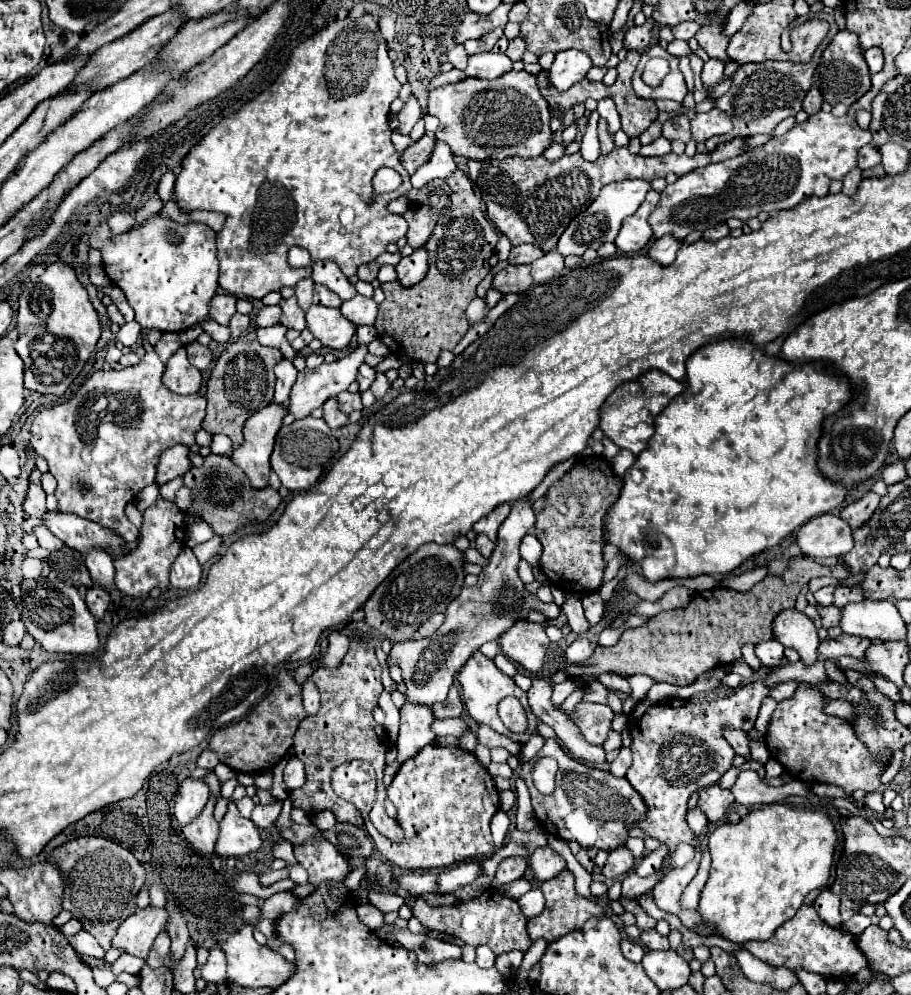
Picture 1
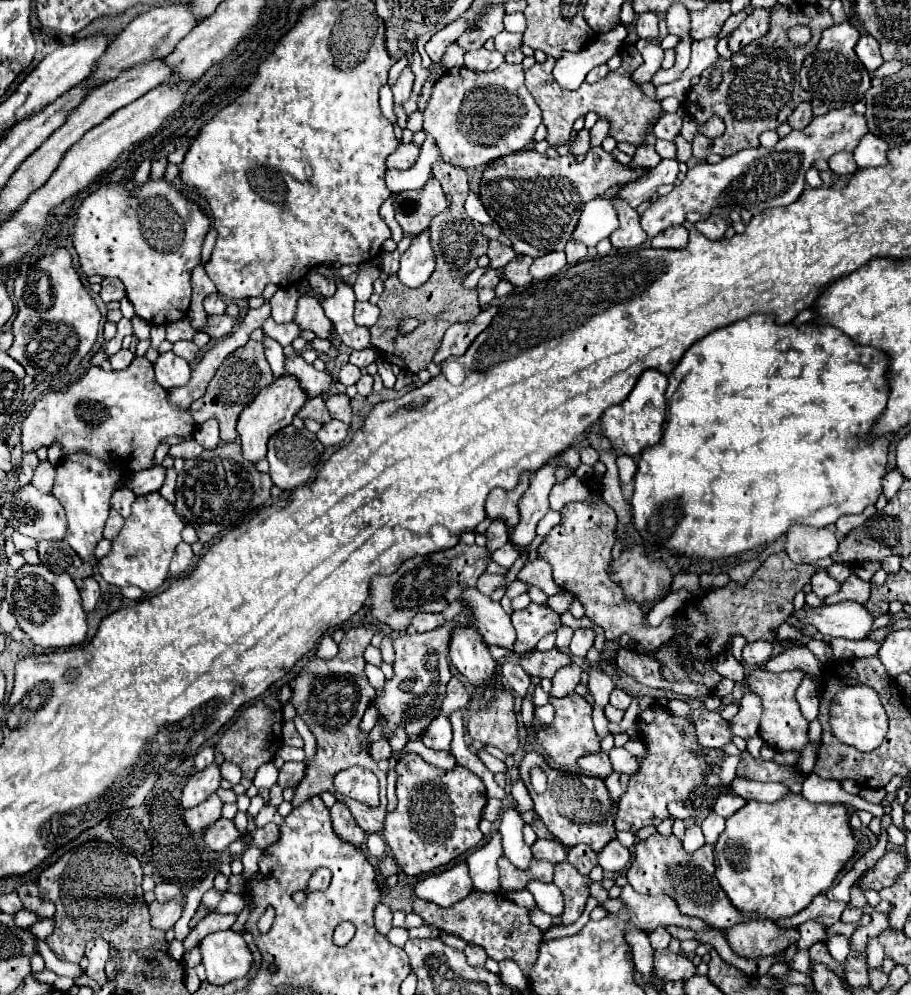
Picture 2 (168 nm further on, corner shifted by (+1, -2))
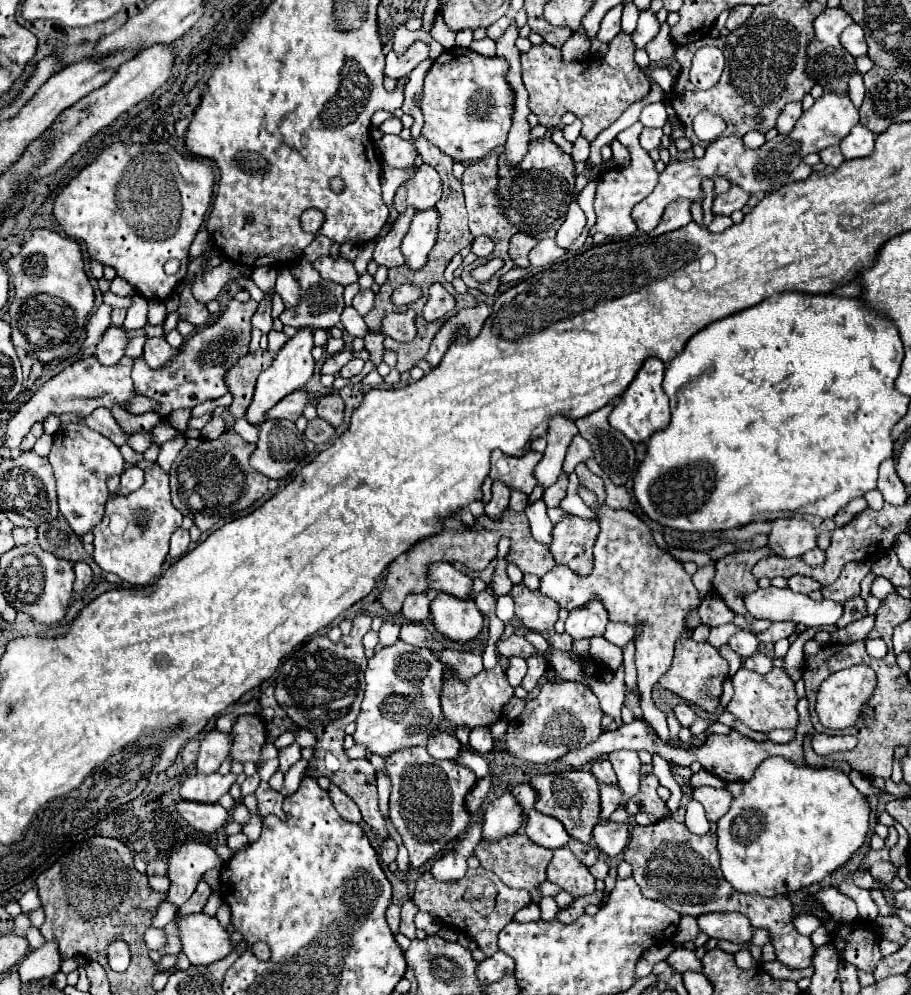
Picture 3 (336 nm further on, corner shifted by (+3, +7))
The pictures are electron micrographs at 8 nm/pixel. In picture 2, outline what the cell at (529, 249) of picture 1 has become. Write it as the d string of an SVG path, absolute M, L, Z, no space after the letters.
M491 241L491 243L489 243L487 255L489 255L489 259L491 259L491 267L497 269L497 271L503 269L509 261L513 261L513 259L517 257L517 253L515 253L511 247L507 247L507 245L499 243L499 241Z

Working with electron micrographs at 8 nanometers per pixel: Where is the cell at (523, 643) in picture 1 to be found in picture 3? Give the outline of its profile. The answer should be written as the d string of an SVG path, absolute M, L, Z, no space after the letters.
M433 562L429 564L427 570L427 582L429 582L429 592L449 592L453 596L459 598L471 598L471 578L461 574L459 570L455 570L451 564L447 562Z

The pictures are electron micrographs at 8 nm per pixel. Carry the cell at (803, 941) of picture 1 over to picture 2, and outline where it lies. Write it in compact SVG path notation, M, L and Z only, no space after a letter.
M747 921L727 929L729 947L745 959L781 955L791 943L799 941L797 927L779 927L773 921Z

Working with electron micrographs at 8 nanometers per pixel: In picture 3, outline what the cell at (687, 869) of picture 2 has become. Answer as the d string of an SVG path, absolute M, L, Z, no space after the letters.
M663 818L649 826L635 826L631 840L623 850L623 860L633 866L633 878L639 884L645 898L663 900L679 914L701 916L707 912L741 912L751 920L753 928L765 928L771 936L775 956L789 968L813 964L813 944L809 936L803 936L793 926L793 908L785 896L759 896L743 894L731 888L719 868L717 836L697 836L687 830L685 824L673 818Z

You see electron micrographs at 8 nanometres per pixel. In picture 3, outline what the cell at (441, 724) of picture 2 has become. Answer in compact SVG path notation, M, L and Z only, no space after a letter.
M437 730L437 734L427 742L427 750L437 760L455 760L459 756L461 742L453 734Z

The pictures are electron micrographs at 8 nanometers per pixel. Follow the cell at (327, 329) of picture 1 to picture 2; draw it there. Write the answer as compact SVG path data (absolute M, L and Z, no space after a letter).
M309 295L299 297L295 323L301 329L313 331L321 339L329 339L333 335L333 321L325 315L321 303L315 297L309 297Z

